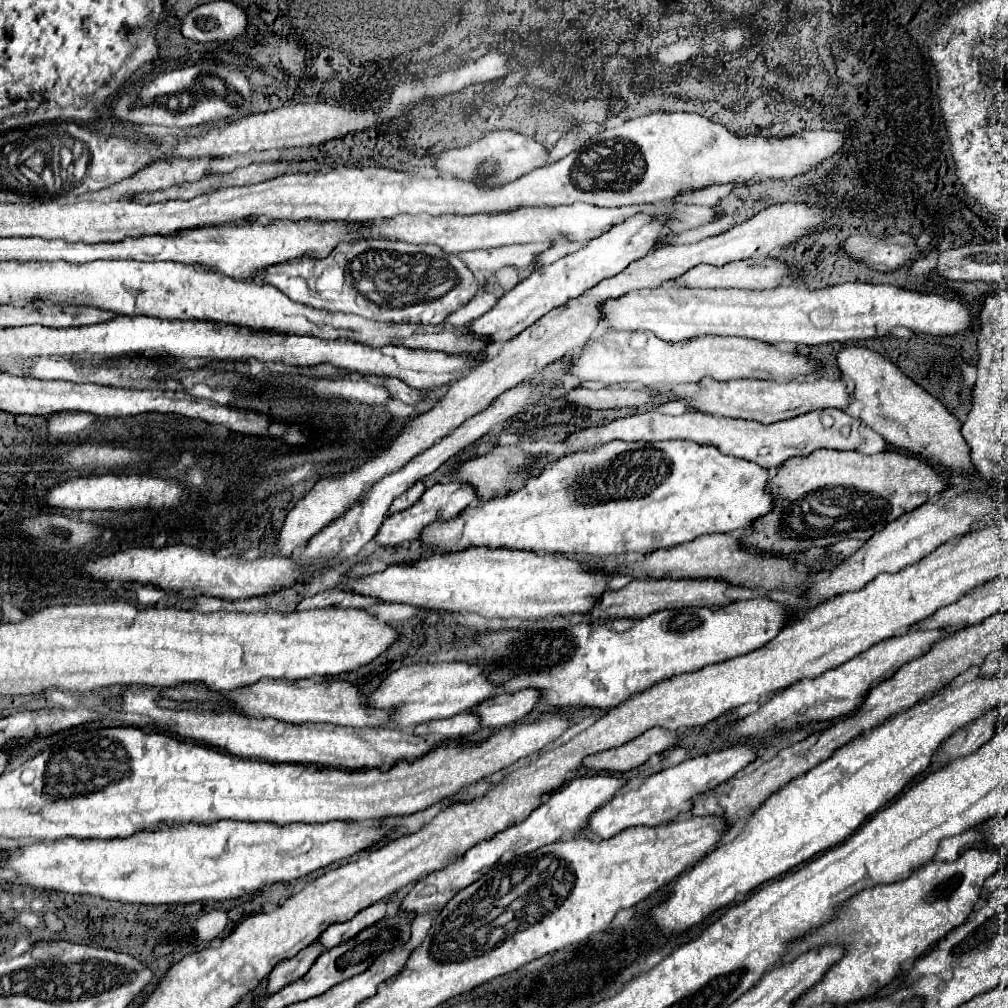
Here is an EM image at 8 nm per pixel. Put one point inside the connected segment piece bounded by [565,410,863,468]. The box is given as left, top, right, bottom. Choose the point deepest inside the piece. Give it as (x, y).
(769, 446)

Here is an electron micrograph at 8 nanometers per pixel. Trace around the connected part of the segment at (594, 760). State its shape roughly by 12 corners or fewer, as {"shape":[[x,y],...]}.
{"shape":[[651,728],[639,738],[583,760],[589,770],[627,772],[675,744]]}

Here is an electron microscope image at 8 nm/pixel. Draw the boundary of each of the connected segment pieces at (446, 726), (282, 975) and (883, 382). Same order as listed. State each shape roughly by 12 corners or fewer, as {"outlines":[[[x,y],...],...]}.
{"outlines":[[[463,712],[445,720],[415,726],[415,734],[441,738],[469,736],[479,728],[475,714]],[[311,944],[277,964],[267,976],[265,994],[303,978],[323,948]],[[845,346],[863,424],[951,472],[975,470],[959,420],[887,358]]]}

